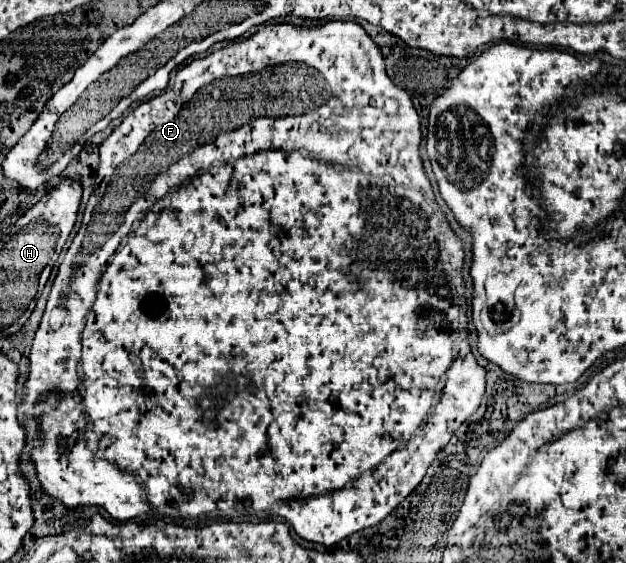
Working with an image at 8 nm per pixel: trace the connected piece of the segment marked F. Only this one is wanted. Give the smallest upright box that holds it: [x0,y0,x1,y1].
[20,21,486,547]

